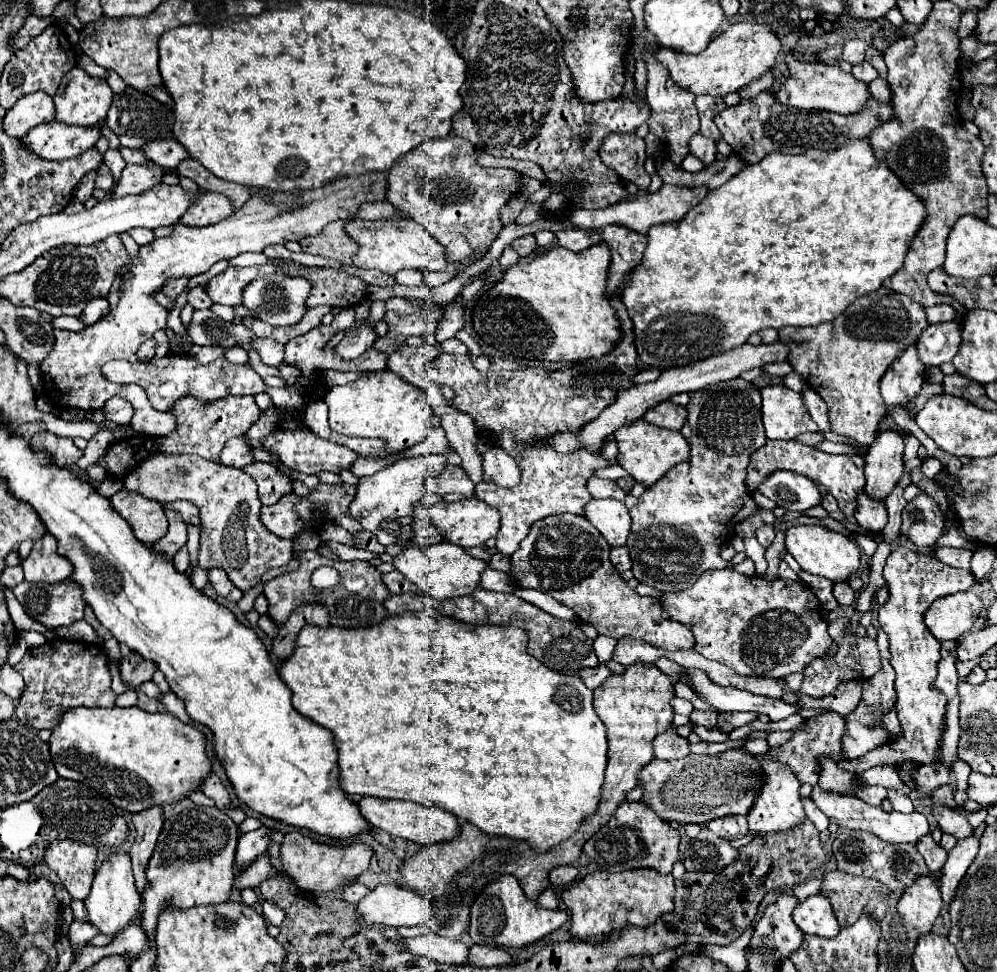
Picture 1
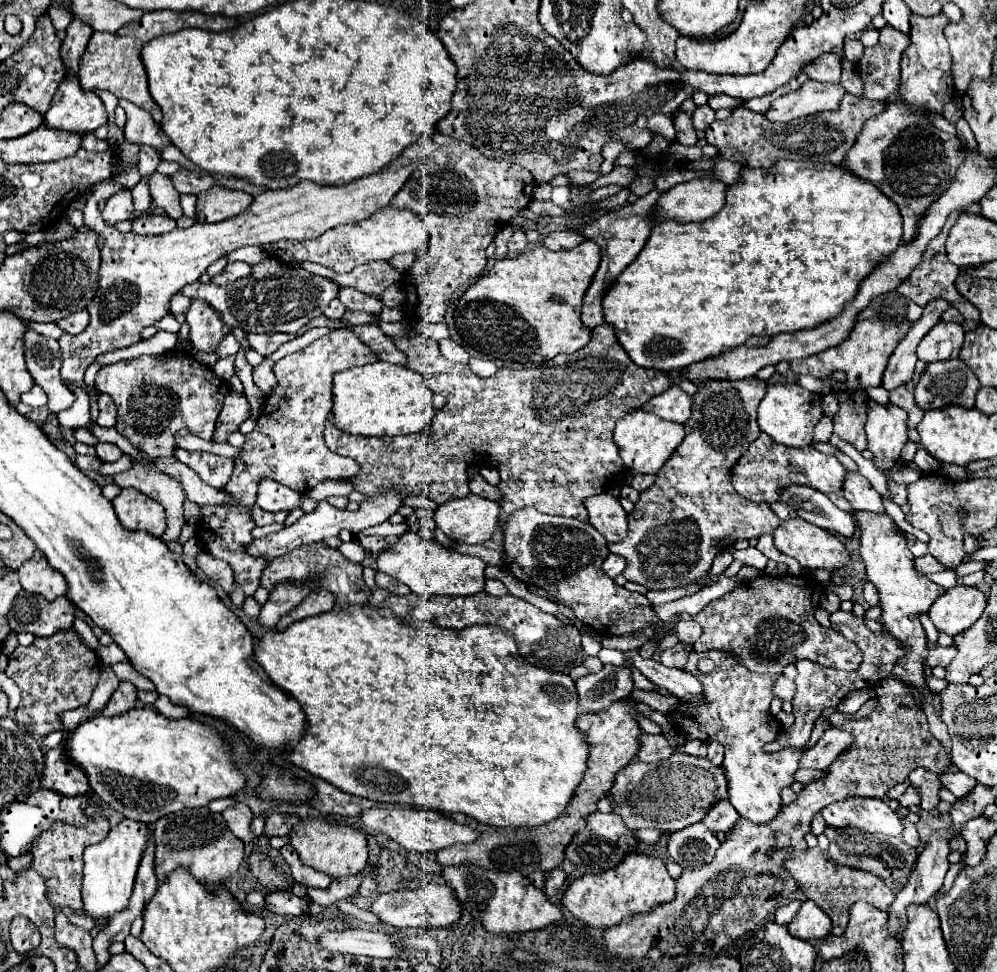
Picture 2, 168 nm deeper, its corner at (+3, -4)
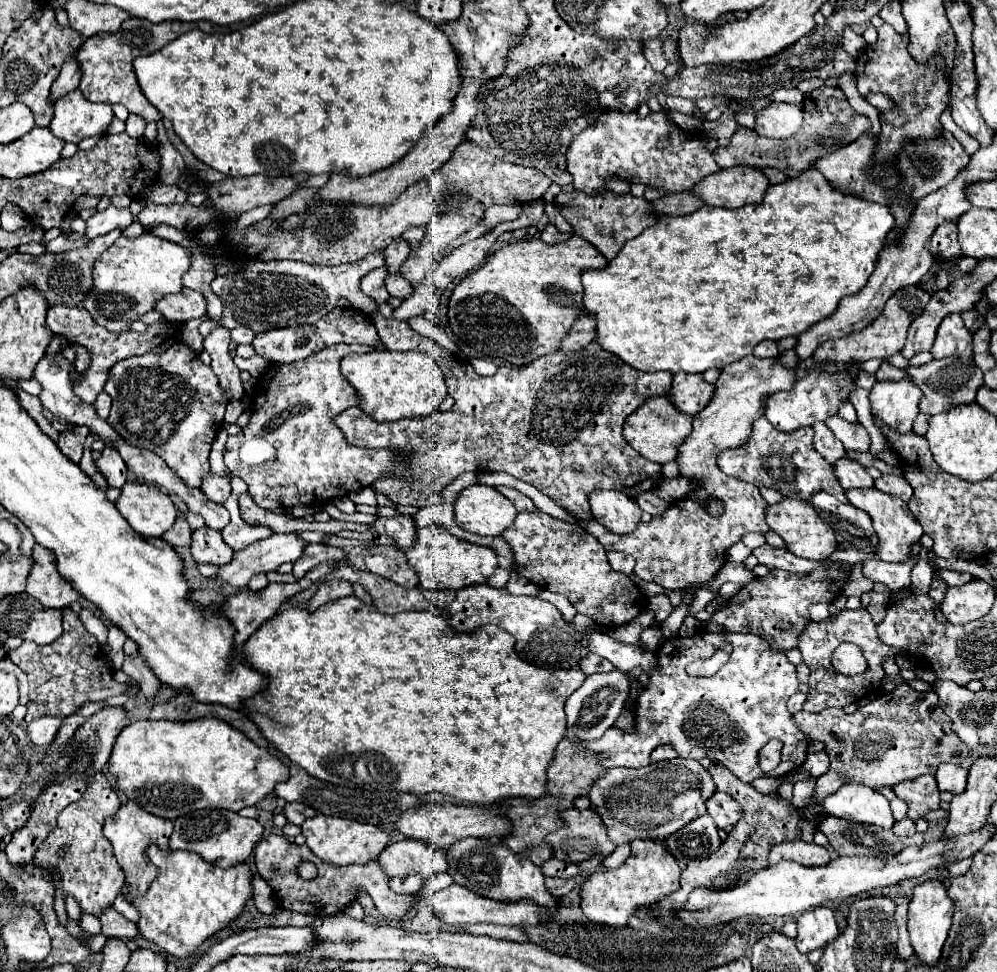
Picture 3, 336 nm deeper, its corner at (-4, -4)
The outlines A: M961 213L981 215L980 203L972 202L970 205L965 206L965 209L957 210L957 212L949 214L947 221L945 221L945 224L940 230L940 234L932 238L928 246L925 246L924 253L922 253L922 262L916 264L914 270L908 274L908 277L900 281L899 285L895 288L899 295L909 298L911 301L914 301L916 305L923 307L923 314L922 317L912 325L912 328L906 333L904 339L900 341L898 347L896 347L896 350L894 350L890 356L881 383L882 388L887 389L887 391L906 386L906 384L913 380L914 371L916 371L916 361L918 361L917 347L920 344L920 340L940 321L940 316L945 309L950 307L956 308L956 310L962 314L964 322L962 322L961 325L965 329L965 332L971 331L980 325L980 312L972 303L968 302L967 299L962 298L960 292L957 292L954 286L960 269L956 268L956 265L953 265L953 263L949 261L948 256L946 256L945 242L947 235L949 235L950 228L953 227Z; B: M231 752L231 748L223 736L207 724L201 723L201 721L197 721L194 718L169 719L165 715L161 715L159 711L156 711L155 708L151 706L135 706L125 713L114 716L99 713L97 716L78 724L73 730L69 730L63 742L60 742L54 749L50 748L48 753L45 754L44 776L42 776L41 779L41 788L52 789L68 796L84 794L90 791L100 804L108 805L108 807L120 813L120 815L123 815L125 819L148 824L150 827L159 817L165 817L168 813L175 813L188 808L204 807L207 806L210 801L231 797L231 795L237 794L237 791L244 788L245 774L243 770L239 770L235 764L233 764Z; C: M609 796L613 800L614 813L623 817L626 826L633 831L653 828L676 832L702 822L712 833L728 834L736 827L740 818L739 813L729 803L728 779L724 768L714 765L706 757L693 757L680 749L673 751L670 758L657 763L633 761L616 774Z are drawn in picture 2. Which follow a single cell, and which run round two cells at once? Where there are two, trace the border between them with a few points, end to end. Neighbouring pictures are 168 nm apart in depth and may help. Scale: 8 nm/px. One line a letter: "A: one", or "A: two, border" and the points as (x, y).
A: two, border (950, 306), (945, 300), (936, 298), (923, 308)
B: two, border (63, 742), (64, 757), (83, 773), (90, 790)
C: two, border (728, 801), (720, 800), (716, 803), (702, 821)

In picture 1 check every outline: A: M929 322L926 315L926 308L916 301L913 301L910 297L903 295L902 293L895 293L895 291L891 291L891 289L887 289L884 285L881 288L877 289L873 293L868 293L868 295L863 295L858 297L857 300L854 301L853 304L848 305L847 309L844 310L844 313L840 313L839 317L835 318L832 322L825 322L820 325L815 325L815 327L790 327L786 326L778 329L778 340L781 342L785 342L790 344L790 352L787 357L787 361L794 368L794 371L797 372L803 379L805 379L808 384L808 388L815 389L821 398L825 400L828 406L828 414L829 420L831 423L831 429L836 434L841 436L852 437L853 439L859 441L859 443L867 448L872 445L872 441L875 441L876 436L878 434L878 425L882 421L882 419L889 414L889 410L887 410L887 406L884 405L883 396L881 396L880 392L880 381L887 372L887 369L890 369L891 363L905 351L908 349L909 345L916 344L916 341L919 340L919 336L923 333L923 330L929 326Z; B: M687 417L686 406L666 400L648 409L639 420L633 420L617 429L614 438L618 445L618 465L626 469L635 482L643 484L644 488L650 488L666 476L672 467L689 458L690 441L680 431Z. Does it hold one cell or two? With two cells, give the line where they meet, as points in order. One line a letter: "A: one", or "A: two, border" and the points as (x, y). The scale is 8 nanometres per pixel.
A: one
B: two, border (641, 418), (660, 427), (679, 430)

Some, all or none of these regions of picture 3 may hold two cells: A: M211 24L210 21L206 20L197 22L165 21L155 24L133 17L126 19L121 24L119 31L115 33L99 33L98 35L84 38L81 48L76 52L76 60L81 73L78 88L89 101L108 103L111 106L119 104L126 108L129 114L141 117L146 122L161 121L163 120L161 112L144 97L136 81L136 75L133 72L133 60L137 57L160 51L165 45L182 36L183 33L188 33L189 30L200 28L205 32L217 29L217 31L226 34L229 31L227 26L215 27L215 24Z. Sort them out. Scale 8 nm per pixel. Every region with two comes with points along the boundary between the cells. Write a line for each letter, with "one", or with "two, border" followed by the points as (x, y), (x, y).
A: one

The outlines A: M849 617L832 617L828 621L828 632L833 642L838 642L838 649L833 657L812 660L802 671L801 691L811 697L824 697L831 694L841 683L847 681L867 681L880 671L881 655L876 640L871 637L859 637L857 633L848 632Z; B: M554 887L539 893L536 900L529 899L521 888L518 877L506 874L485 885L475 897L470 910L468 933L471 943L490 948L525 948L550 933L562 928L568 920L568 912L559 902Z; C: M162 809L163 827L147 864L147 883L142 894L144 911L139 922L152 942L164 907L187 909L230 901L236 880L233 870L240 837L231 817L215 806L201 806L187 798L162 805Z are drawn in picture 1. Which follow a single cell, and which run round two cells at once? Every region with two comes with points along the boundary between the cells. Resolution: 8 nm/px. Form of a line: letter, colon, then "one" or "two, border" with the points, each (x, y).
A: one
B: two, border (535, 900), (549, 909), (561, 906)
C: one

